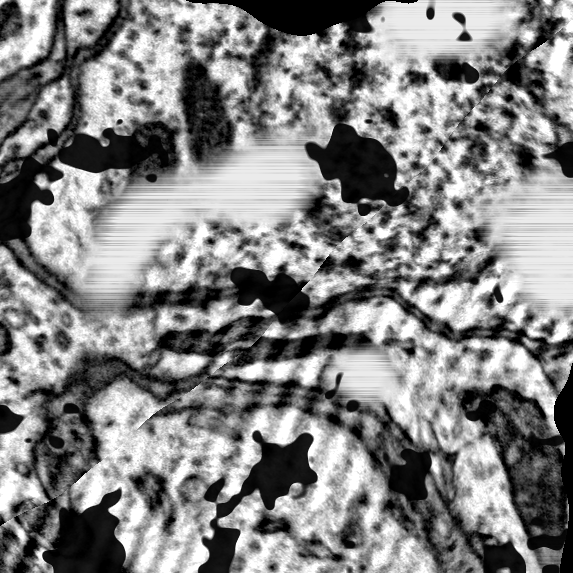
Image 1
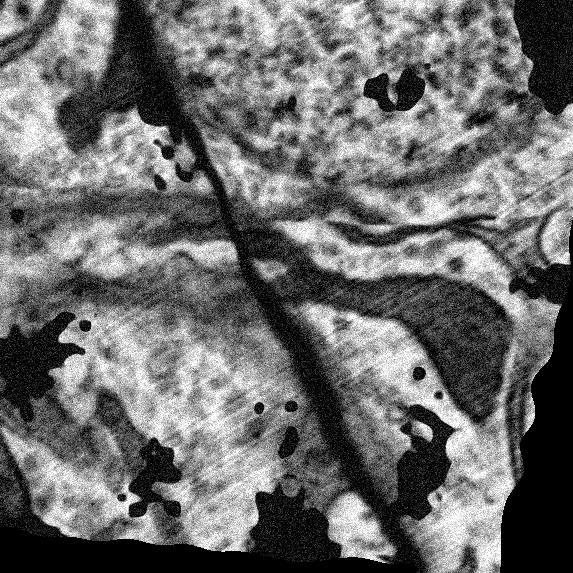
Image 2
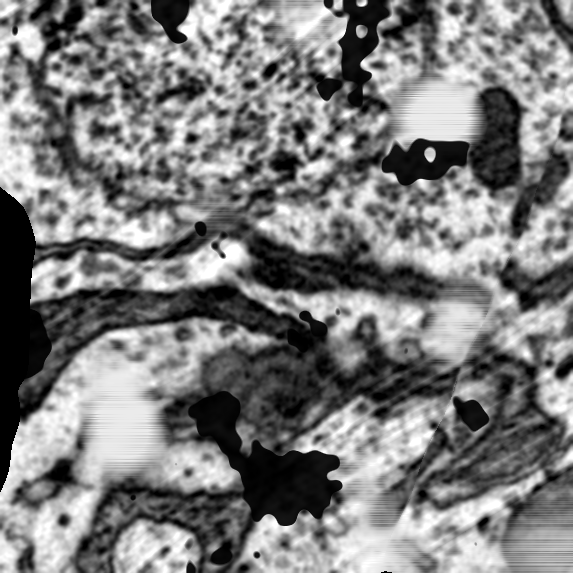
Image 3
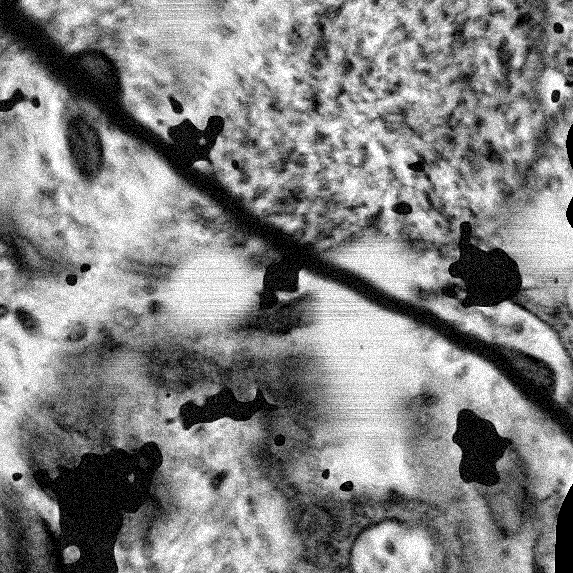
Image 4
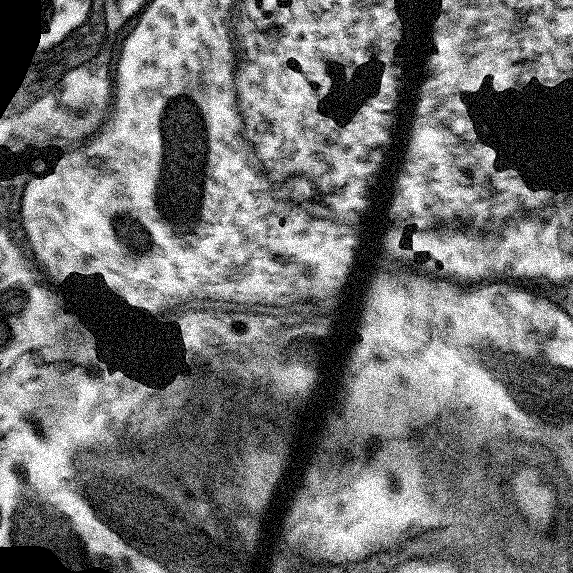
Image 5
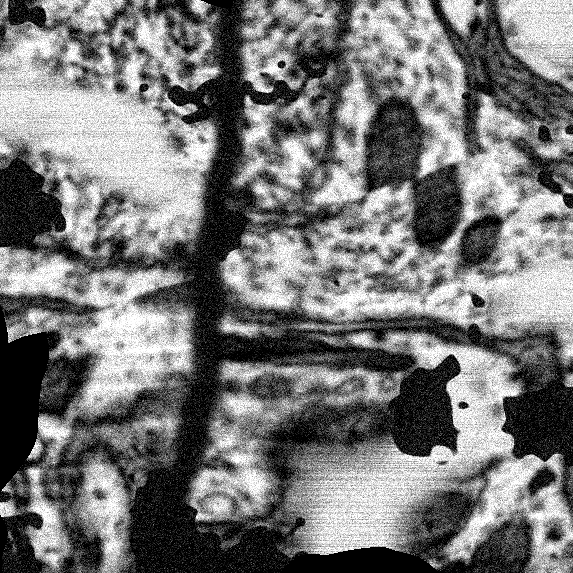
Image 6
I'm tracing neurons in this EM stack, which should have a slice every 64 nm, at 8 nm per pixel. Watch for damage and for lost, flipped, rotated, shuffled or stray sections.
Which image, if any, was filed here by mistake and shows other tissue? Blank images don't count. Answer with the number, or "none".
none

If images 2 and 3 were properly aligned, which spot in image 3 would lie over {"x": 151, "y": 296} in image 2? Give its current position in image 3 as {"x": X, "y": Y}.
{"x": 393, "y": 369}

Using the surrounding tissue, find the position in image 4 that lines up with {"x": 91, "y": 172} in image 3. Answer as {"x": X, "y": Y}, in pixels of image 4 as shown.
{"x": 478, "y": 218}

